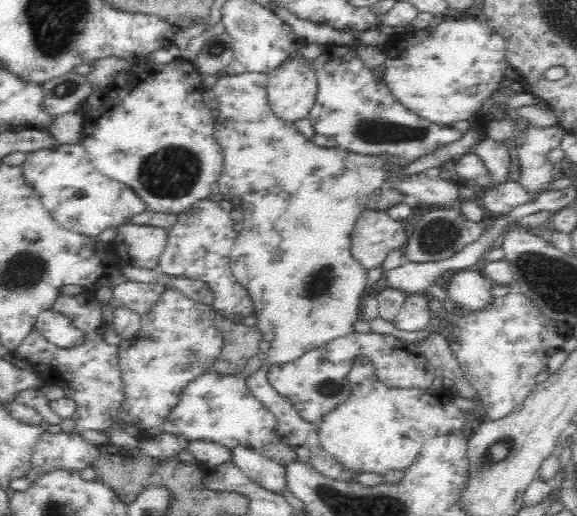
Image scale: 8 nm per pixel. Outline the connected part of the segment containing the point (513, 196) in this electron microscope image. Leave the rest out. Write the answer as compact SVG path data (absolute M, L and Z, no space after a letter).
M517 181L505 182L496 187L487 187L479 198L481 207L491 214L509 214L514 208L527 204L525 189Z

